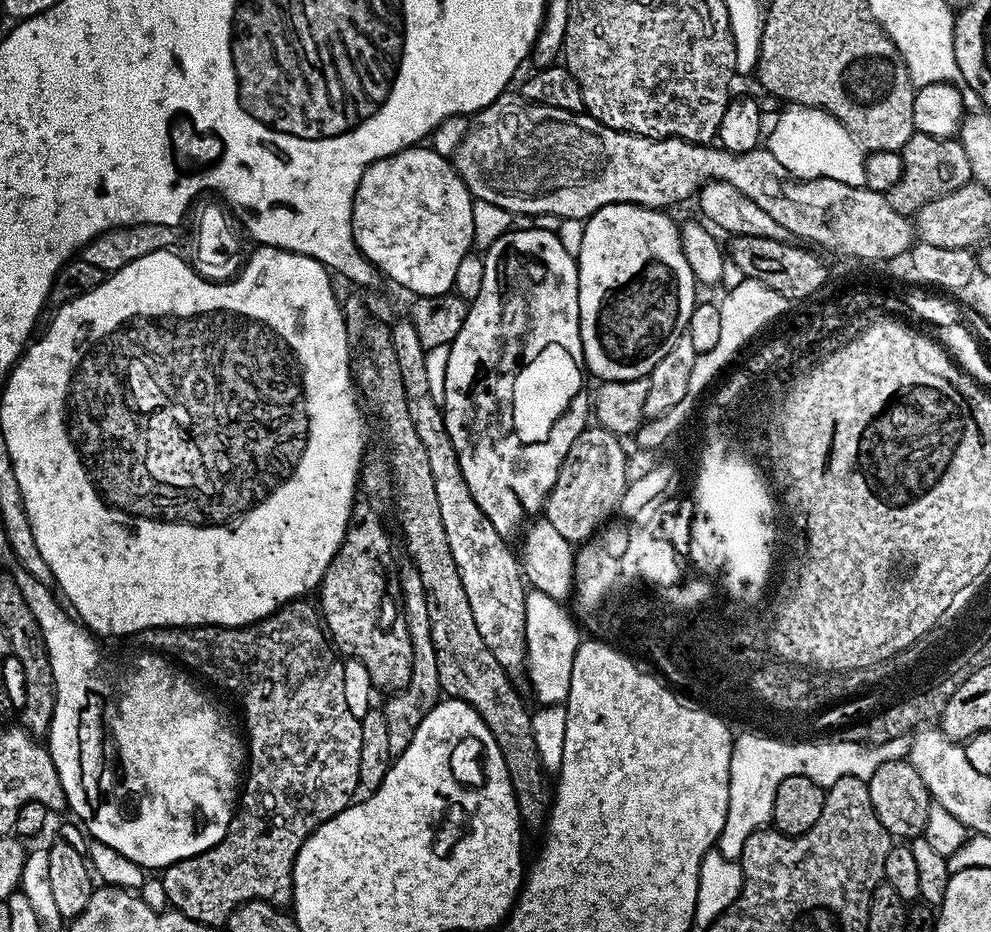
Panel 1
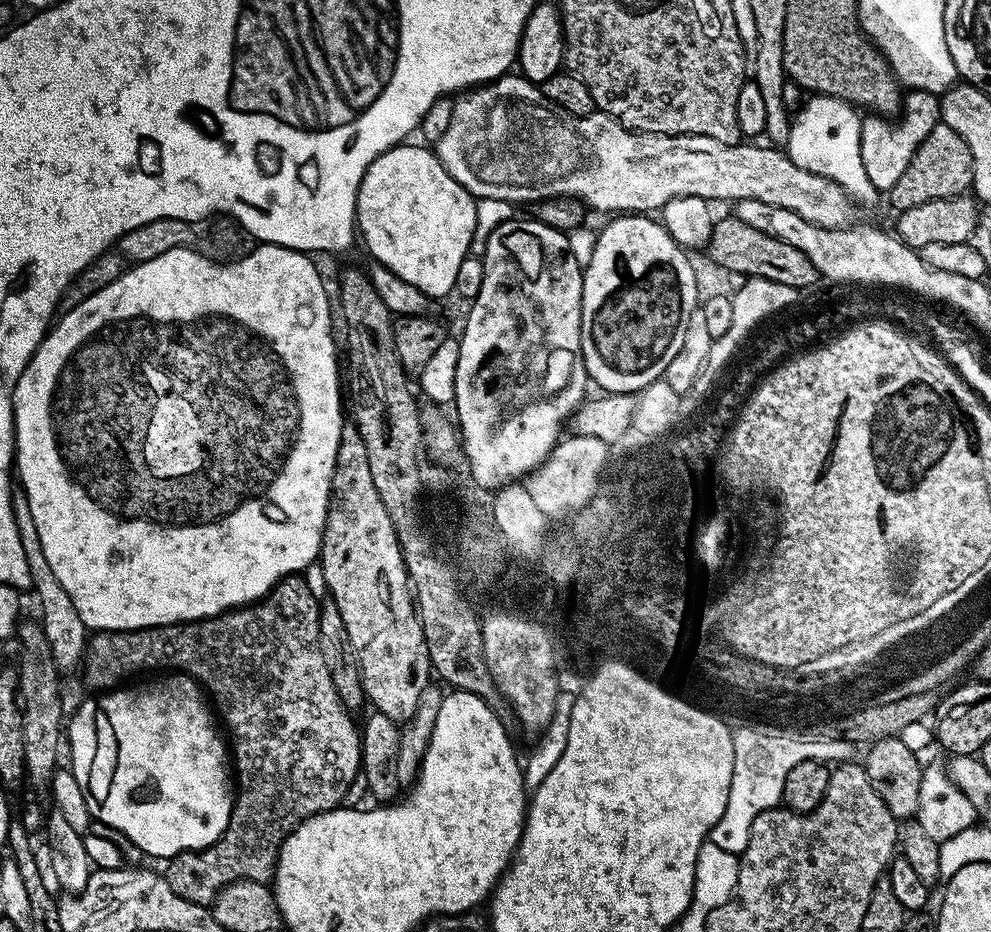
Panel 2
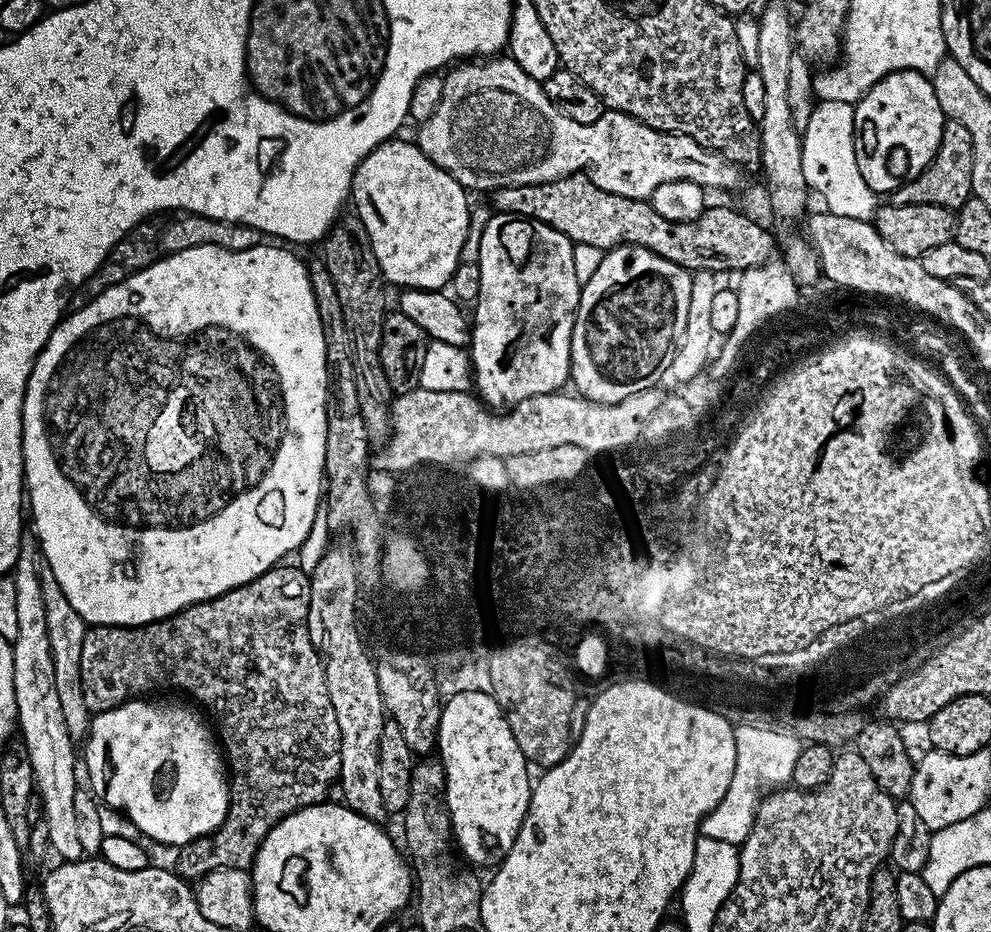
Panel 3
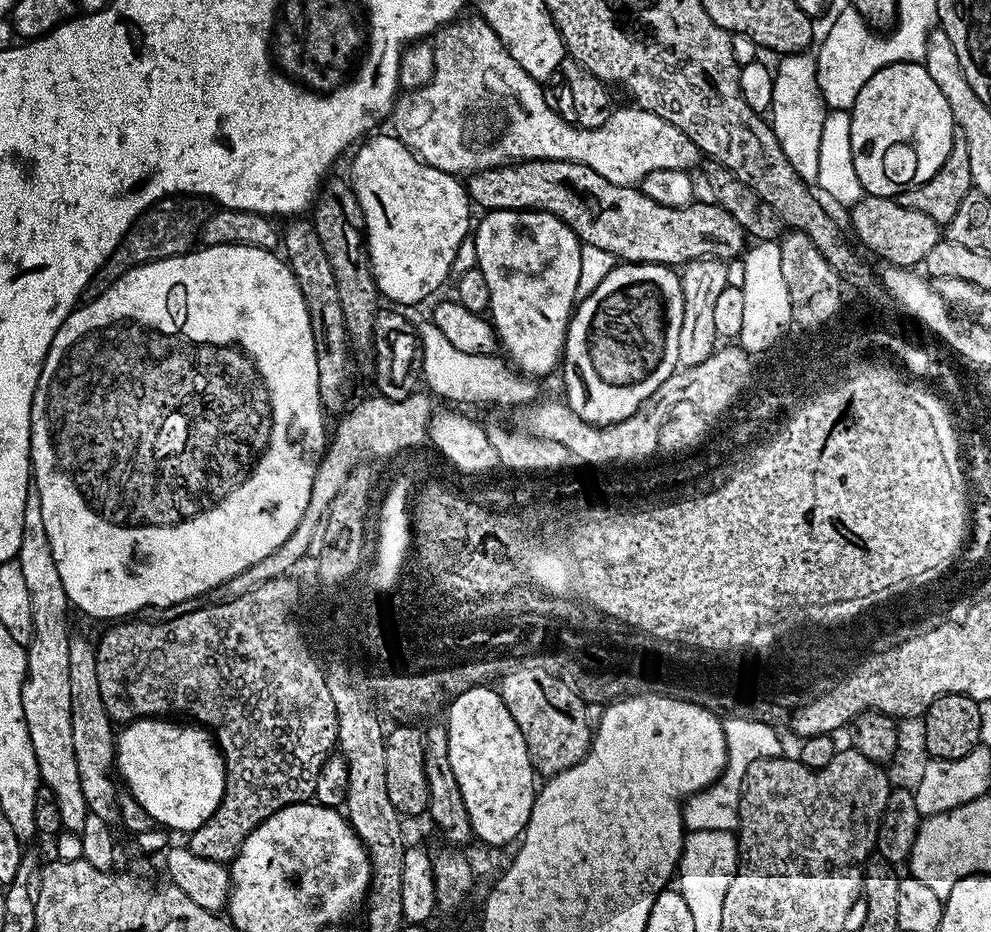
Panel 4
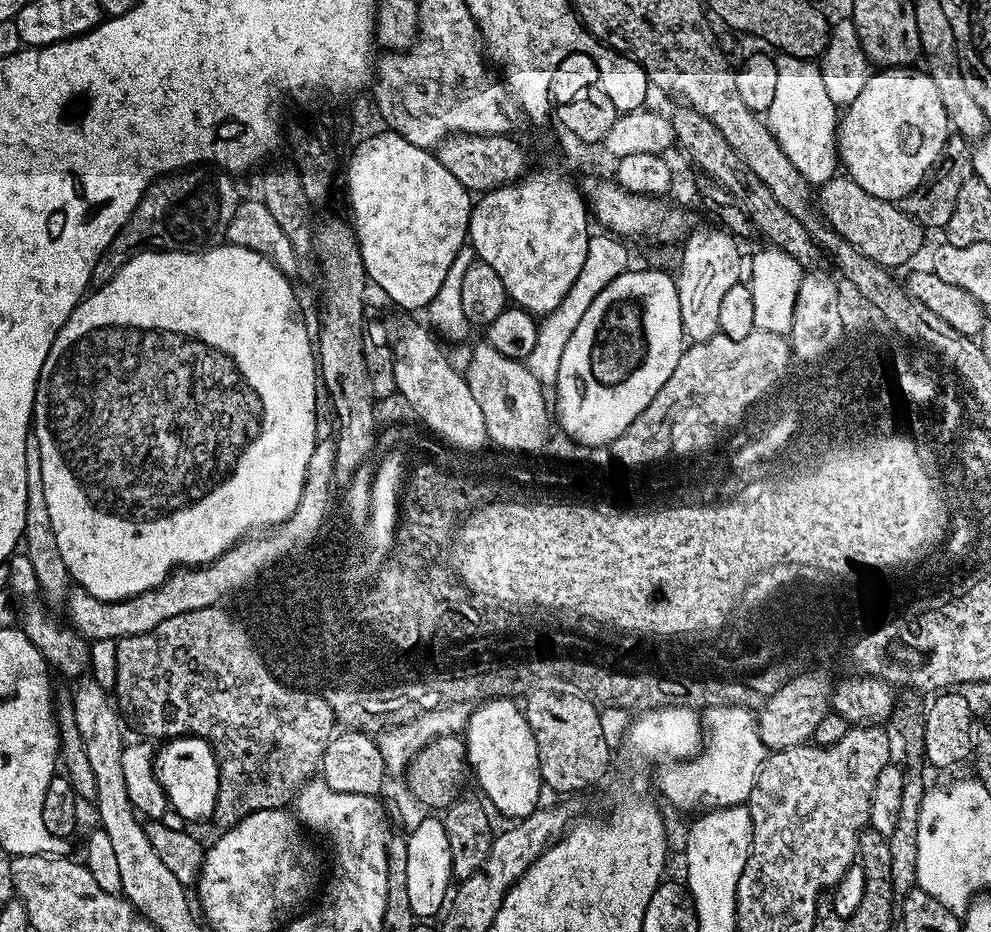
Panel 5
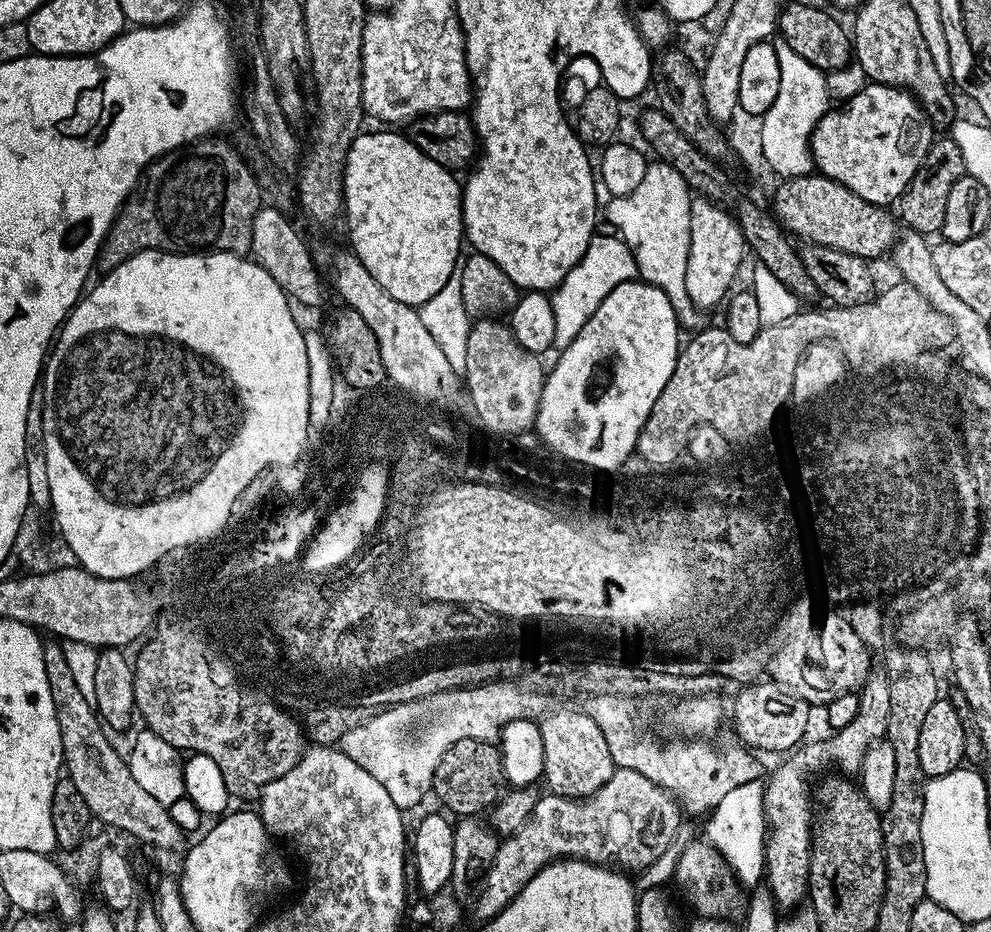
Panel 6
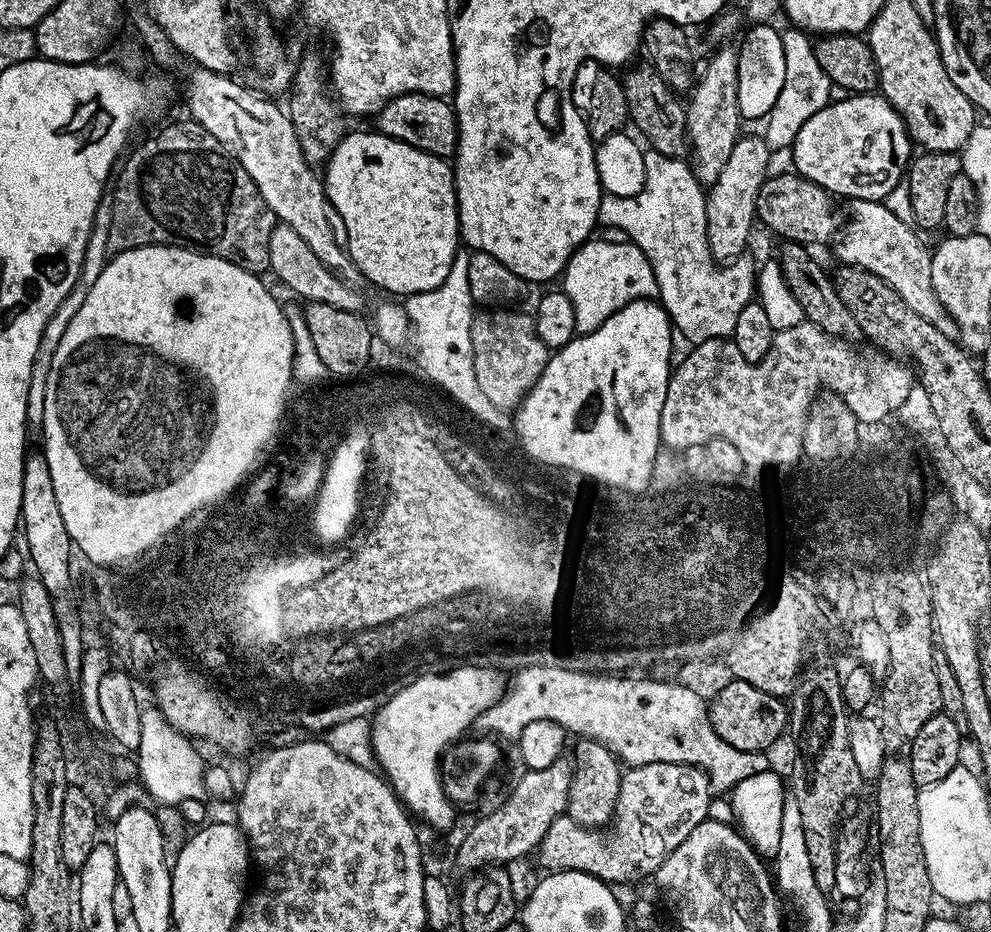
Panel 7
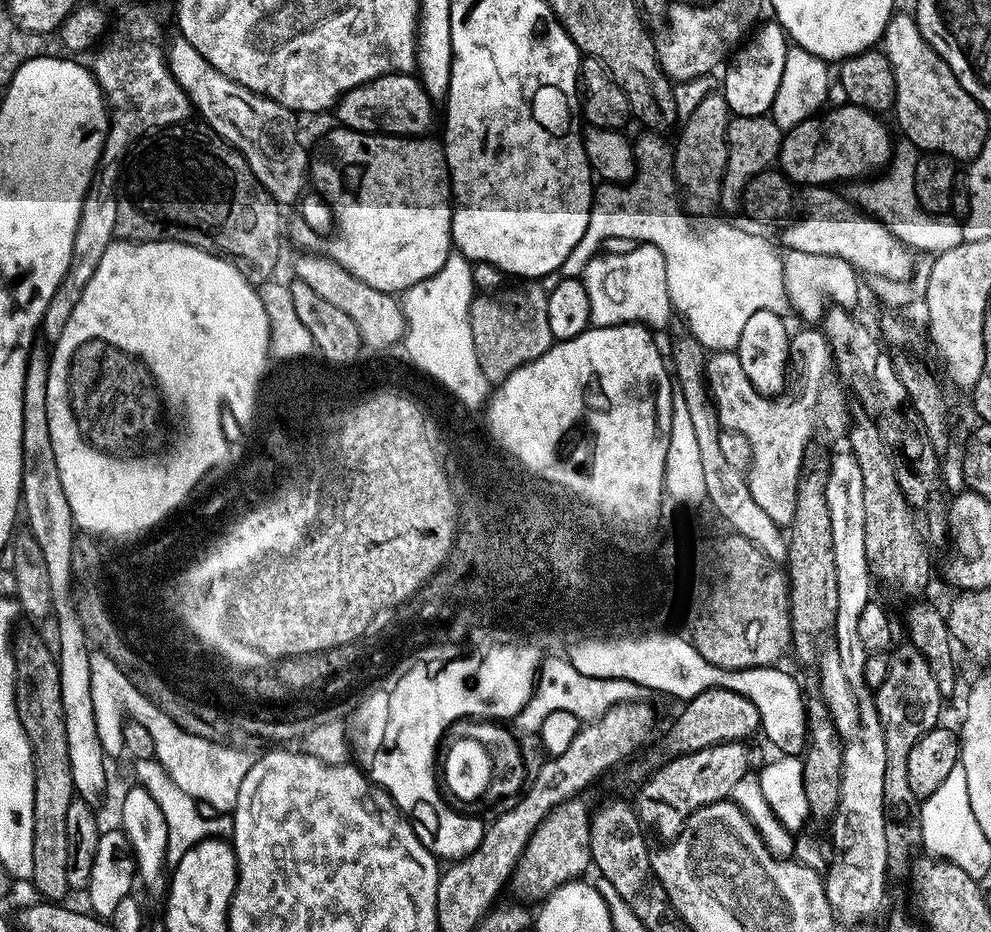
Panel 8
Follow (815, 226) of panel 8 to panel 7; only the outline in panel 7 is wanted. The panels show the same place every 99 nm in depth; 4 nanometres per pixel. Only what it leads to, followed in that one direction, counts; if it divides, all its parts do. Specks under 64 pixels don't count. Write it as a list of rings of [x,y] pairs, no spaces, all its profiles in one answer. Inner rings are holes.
[[[848,200],[846,206],[848,220],[846,216],[842,231],[835,241],[839,263],[861,268],[882,278],[882,282],[892,287],[898,298],[902,298],[902,302],[906,302],[906,306],[914,310],[914,314],[922,314],[922,318],[938,326],[942,334],[955,337],[956,324],[948,316],[942,302],[938,302],[938,294],[934,294],[934,282],[930,278],[932,253],[929,245],[920,241],[921,233],[912,224],[902,222],[902,218],[894,218],[887,203],[879,200]]]

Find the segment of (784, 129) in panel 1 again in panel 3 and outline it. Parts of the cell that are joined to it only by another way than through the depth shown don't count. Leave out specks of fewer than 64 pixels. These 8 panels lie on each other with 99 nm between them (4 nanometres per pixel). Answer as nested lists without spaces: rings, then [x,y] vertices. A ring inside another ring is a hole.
[[[820,100],[819,103],[811,109],[806,116],[808,125],[802,128],[801,139],[801,172],[805,175],[809,189],[813,193],[816,192],[836,192],[836,204],[834,211],[840,216],[846,218],[854,218],[855,220],[873,219],[872,215],[877,215],[878,204],[876,208],[877,193],[870,190],[870,186],[866,186],[866,182],[862,178],[862,174],[858,170],[858,162],[856,161],[856,151],[854,150],[854,142],[852,135],[854,134],[854,114],[852,113],[853,105],[846,102],[830,102],[829,100]]]

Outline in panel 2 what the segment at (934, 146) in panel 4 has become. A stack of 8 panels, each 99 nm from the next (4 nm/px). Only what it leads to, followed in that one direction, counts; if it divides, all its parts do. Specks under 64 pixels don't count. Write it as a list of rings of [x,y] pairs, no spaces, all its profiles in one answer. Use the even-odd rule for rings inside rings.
[[[915,90],[909,91],[903,97],[902,107],[895,122],[889,122],[875,114],[865,115],[861,119],[860,149],[862,150],[862,166],[866,166],[866,174],[870,177],[870,182],[874,182],[877,193],[887,193],[888,189],[894,186],[894,182],[898,182],[898,178],[902,178],[902,174],[906,171],[906,166],[910,166],[910,158],[922,142],[922,138],[926,138],[926,134],[930,134],[930,130],[934,130],[934,126],[939,123],[941,123],[940,102],[937,93]]]

